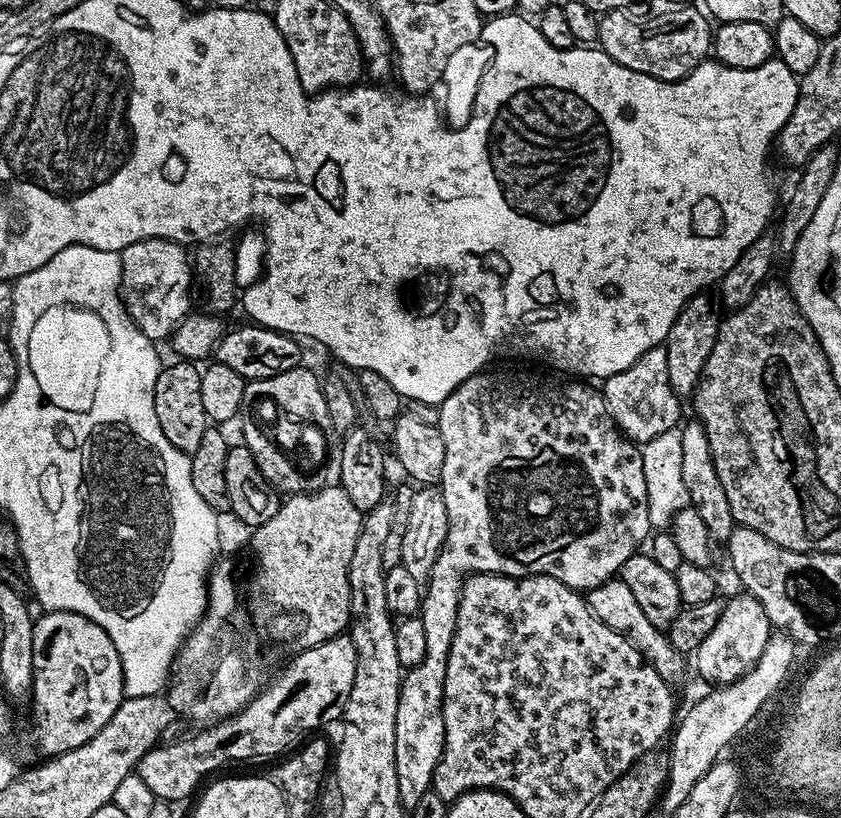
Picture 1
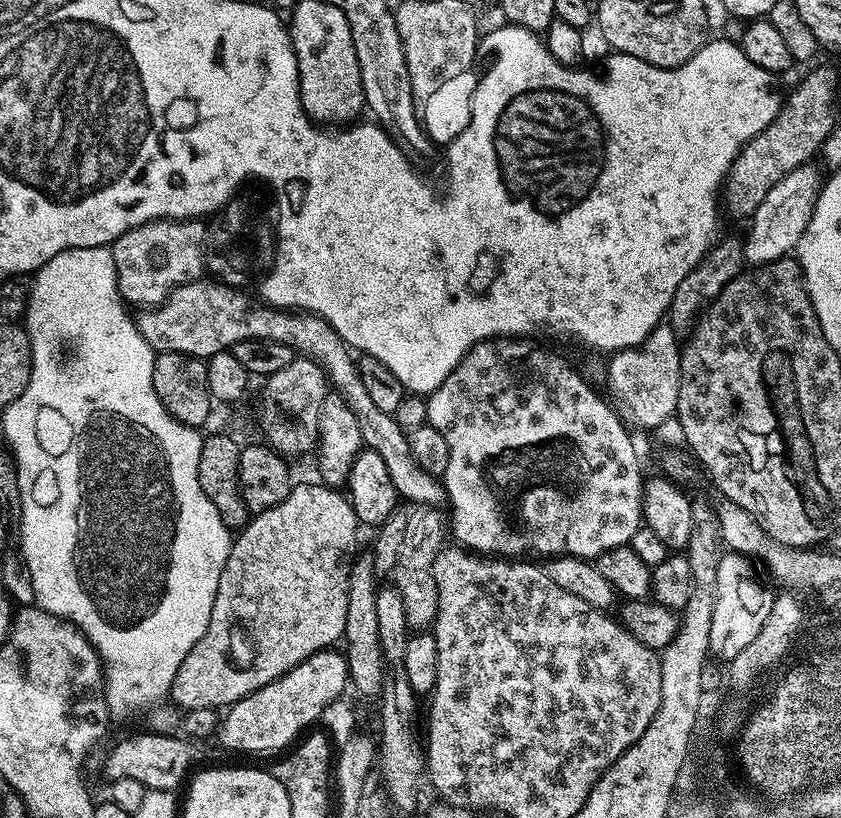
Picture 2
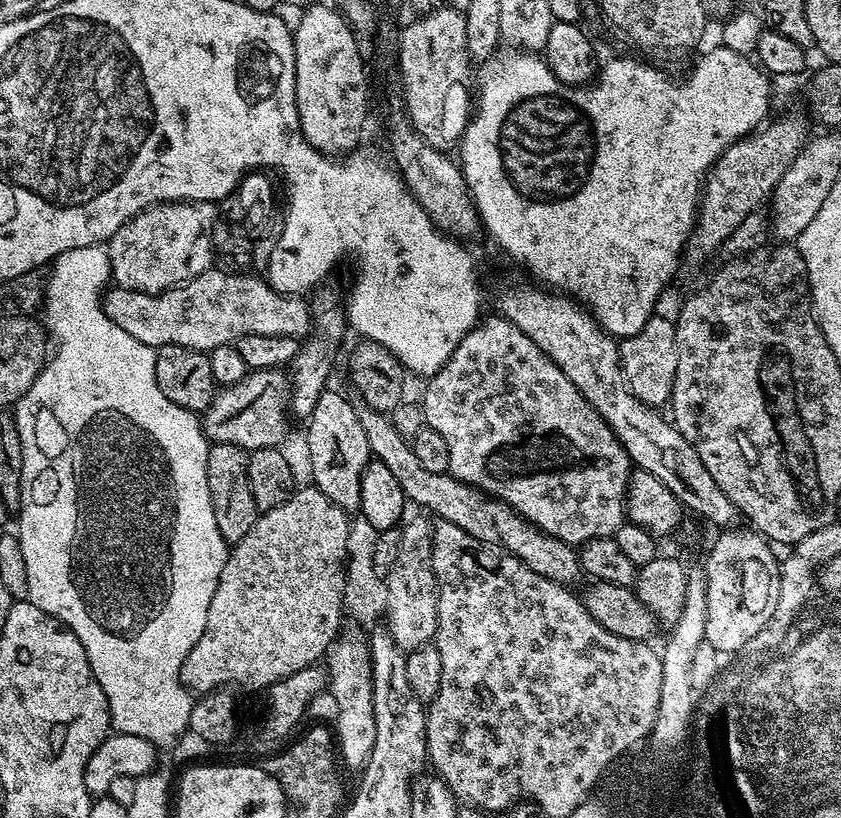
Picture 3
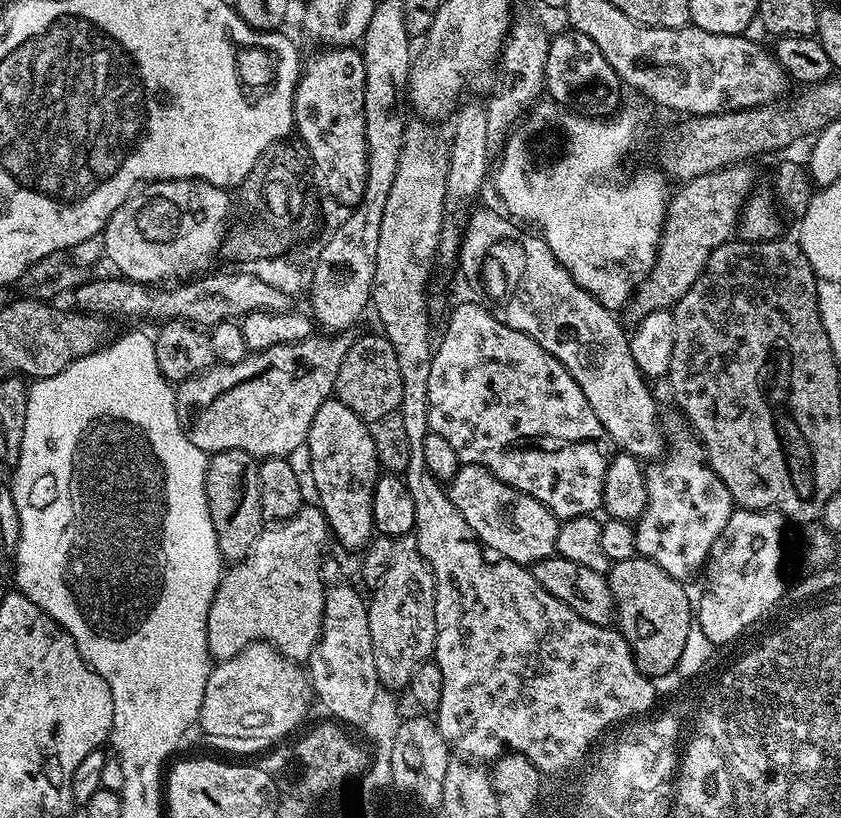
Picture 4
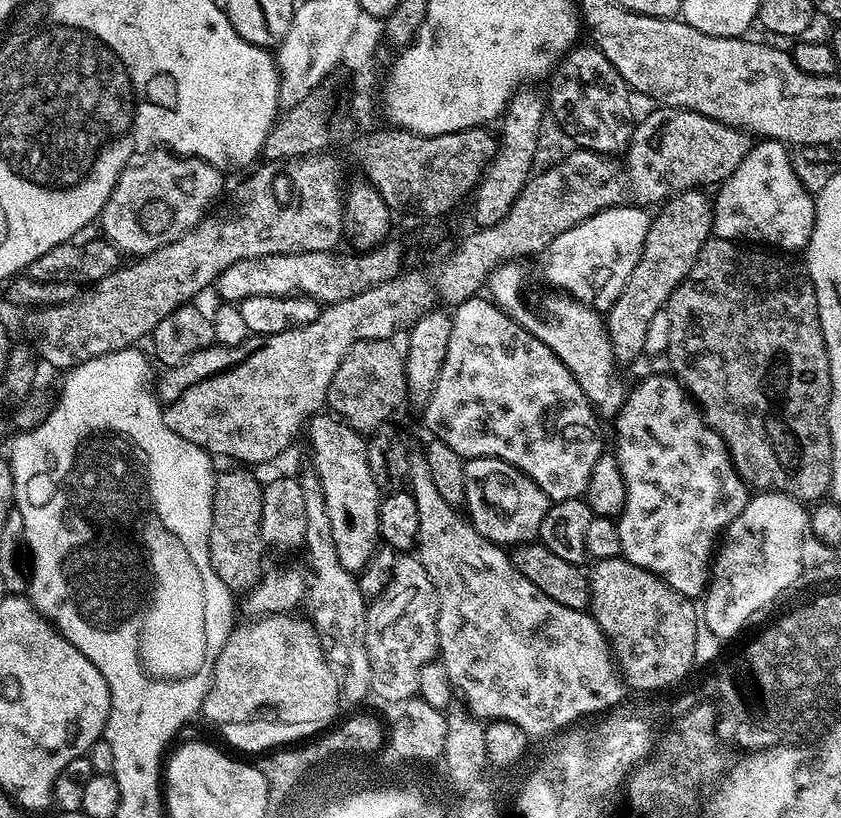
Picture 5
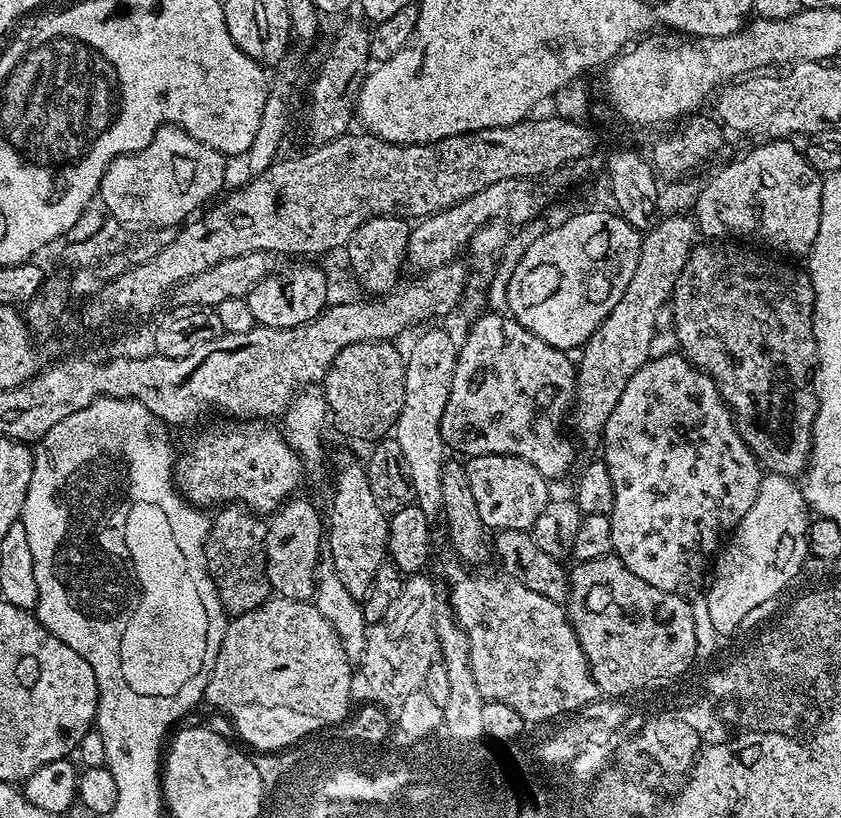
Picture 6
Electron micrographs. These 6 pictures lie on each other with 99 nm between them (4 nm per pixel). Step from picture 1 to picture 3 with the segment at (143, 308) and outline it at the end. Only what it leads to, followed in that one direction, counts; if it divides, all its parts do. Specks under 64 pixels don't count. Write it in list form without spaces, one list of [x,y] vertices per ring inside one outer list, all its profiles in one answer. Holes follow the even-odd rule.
[[[211,200],[151,204],[130,218],[107,241],[111,279],[126,290],[165,292],[213,267],[212,228],[218,208]]]

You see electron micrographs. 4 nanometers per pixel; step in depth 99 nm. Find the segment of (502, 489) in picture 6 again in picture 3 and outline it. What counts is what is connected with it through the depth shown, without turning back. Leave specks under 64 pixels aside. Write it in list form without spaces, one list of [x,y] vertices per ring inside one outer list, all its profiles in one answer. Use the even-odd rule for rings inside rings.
[[[358,395],[351,397],[354,406],[354,414],[358,414],[358,422],[362,422],[362,430],[366,430],[366,442],[368,443],[369,453],[375,459],[382,462],[382,466],[387,466],[394,473],[398,486],[402,486],[405,501],[421,504],[433,517],[445,520],[446,522],[454,522],[454,526],[458,526],[462,530],[466,530],[466,534],[472,536],[473,541],[479,542],[481,545],[501,544],[503,550],[509,556],[517,556],[526,566],[530,566],[530,570],[534,570],[534,574],[542,574],[542,578],[550,578],[556,584],[565,586],[571,585],[571,580],[576,580],[582,576],[580,566],[580,557],[577,549],[571,544],[563,544],[558,538],[554,538],[550,534],[546,534],[541,528],[525,520],[523,516],[519,516],[515,510],[508,504],[502,503],[501,500],[495,499],[478,488],[473,488],[471,484],[464,484],[460,480],[455,480],[448,472],[431,472],[423,468],[418,462],[418,458],[412,453],[409,441],[404,440],[398,434],[398,430],[394,430],[391,419],[385,413],[374,410],[370,406],[366,406],[366,400]]]

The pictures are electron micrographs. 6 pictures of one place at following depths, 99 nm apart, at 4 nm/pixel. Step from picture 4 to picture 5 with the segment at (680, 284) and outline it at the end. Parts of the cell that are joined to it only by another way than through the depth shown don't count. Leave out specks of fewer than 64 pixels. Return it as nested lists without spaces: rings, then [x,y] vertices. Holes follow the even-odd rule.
[[[693,190],[673,196],[657,216],[651,217],[638,266],[634,266],[626,286],[622,286],[622,294],[606,312],[608,337],[621,365],[642,356],[646,330],[654,314],[665,311],[670,294],[690,274],[702,246],[712,236],[712,205],[707,191]]]

